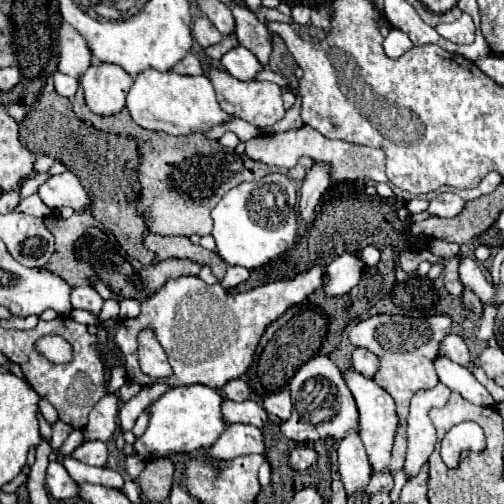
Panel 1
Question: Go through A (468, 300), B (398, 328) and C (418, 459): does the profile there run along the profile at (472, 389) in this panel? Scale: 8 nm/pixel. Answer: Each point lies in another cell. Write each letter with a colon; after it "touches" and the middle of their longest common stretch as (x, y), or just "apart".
A: apart
B: touches (435, 369)
C: touches (445, 385)

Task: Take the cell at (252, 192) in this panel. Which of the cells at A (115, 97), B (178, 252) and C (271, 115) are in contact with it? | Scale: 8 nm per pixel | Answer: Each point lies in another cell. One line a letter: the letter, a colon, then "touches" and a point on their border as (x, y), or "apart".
A: apart
B: touches (221, 257)
C: apart

